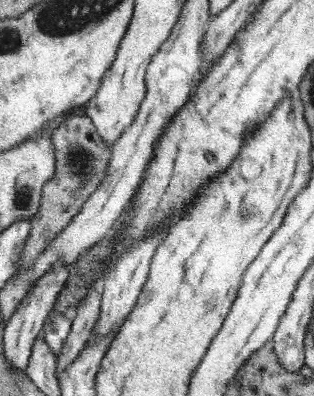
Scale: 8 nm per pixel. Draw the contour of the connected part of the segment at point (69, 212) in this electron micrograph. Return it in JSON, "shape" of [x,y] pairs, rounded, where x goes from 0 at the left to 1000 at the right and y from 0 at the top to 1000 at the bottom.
{"shape":[[[252,290],[252,295],[220,295],[197,308],[178,311],[194,316],[172,316],[188,321],[175,321],[166,354],[175,369],[182,434],[172,449],[143,467],[143,482],[134,485],[134,518],[118,543],[92,553],[102,583],[96,601],[83,609],[57,684],[67,684],[80,669],[99,669],[131,639],[156,626],[175,598],[185,598],[223,558],[261,533],[264,515],[287,503],[341,447],[360,379],[315,341],[290,301],[277,290]]]}

